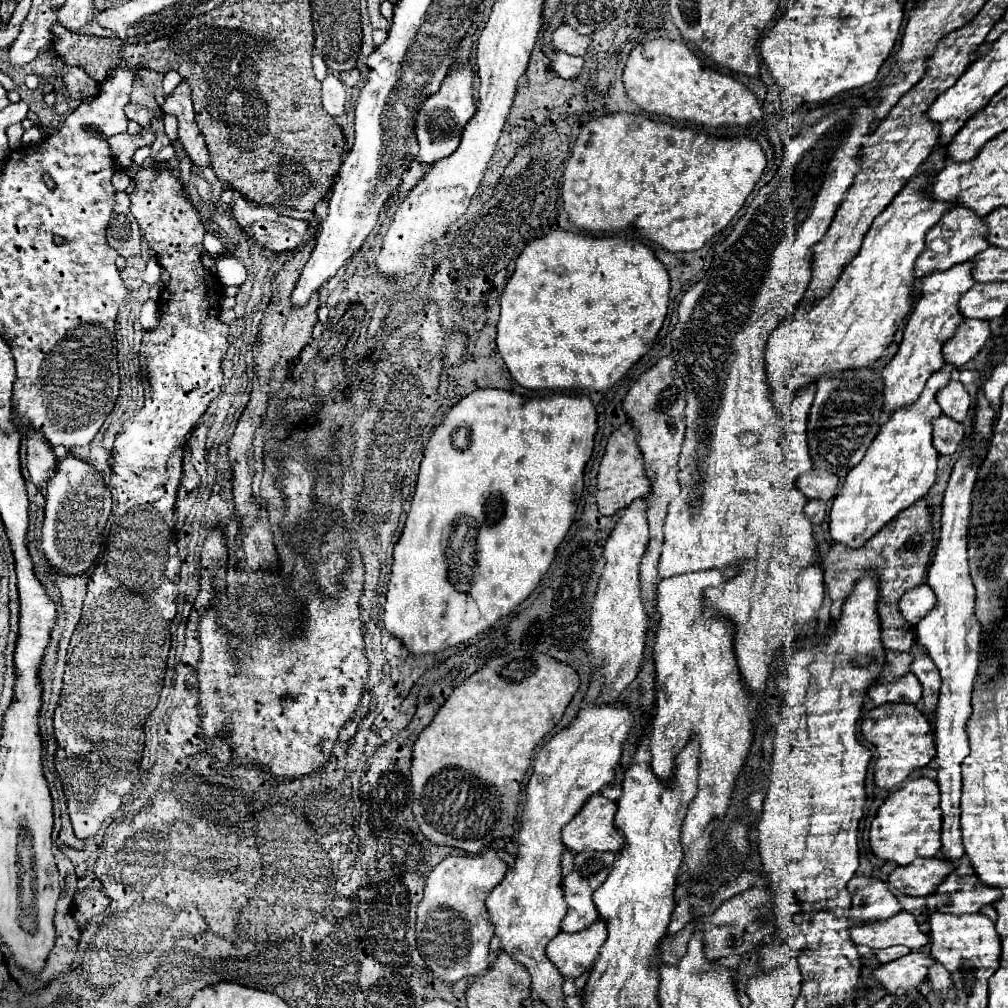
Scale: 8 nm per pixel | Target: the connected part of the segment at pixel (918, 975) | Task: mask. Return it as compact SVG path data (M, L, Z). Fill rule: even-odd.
M912 950L908 956L902 956L894 962L888 962L876 970L878 982L892 994L898 988L918 988L926 976L928 968L934 964L934 958L924 950Z

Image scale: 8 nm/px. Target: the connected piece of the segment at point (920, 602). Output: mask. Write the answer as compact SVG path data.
M920 584L914 590L908 590L900 598L900 612L910 624L922 620L936 606L936 596L928 584Z

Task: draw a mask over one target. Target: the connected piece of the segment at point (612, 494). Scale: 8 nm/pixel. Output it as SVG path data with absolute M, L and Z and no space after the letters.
M624 424L622 428L614 430L608 438L606 452L604 452L600 468L598 468L598 492L596 492L598 508L604 516L612 516L620 508L630 506L632 500L650 494L652 482L648 480L648 476L644 472L644 466L642 466L644 458L636 444L636 436L638 436L636 428L630 428L630 424Z

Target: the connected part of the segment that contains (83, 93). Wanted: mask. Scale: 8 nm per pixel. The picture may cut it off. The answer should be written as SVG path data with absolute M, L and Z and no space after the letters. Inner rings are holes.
M64 66L62 80L64 80L64 86L66 86L68 92L70 92L70 98L76 98L76 100L92 98L92 96L96 96L96 92L98 92L98 88L100 88L100 84L94 82L92 76L88 76L82 68Z

